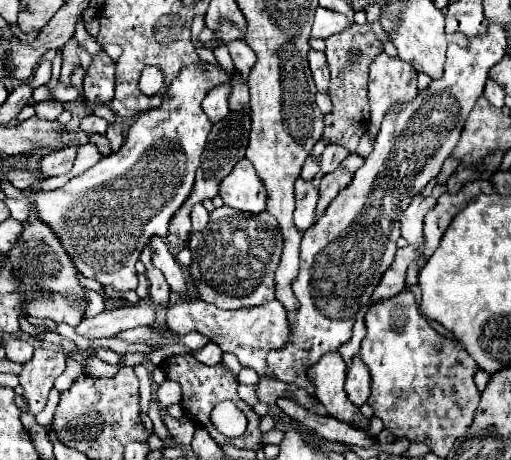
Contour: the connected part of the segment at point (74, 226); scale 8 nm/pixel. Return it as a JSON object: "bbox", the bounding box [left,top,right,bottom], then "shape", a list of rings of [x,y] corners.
{"bbox":[33,41,255,291],"shape":[[[237,41],[237,43],[231,43],[231,57],[235,63],[233,73],[227,73],[217,63],[197,63],[197,65],[183,67],[181,73],[169,85],[165,93],[165,101],[159,107],[149,109],[137,117],[137,121],[131,125],[123,141],[123,147],[117,153],[109,157],[101,157],[99,163],[95,163],[87,173],[69,179],[63,187],[53,191],[37,191],[33,195],[33,209],[37,211],[37,217],[51,227],[51,231],[59,237],[63,249],[69,253],[75,267],[85,277],[95,279],[101,285],[113,285],[119,291],[129,291],[137,287],[135,263],[141,251],[145,249],[145,245],[153,235],[165,237],[165,231],[169,227],[173,213],[183,205],[183,201],[189,197],[193,189],[195,171],[199,167],[199,159],[203,155],[207,135],[211,131],[211,121],[203,113],[201,101],[211,89],[228,83],[231,86],[228,100],[230,110],[251,113],[247,81],[249,71],[255,65],[255,53],[245,41]]]}

